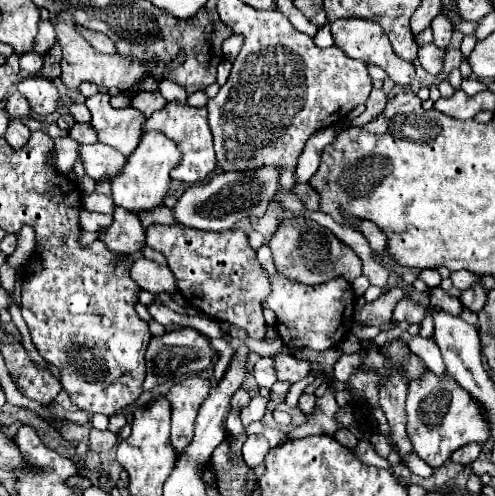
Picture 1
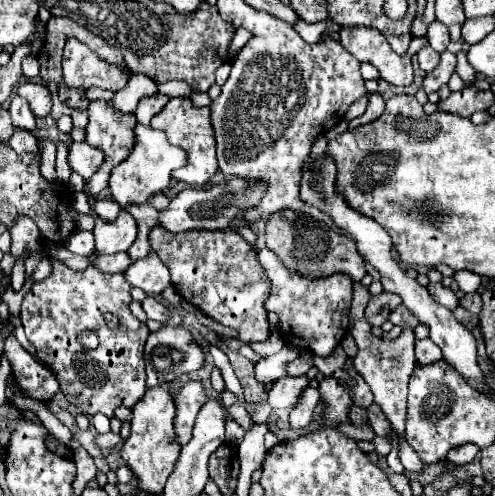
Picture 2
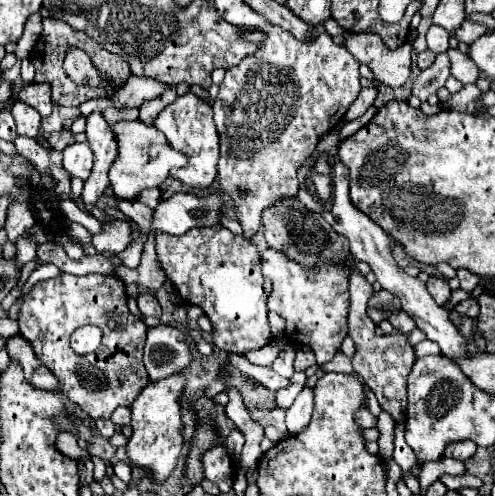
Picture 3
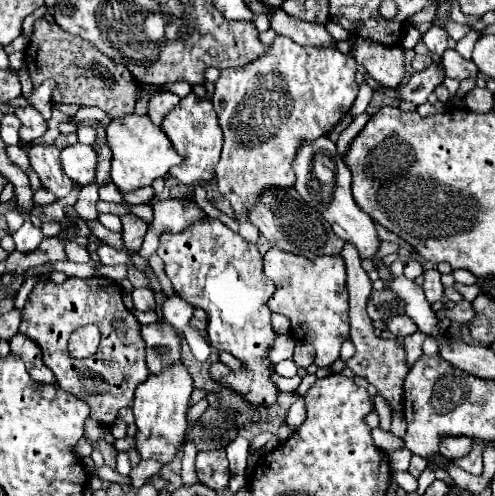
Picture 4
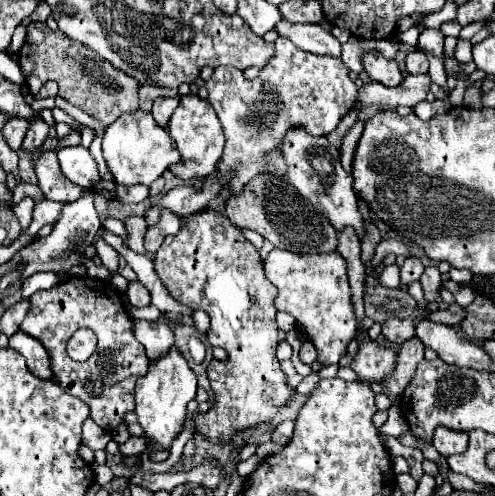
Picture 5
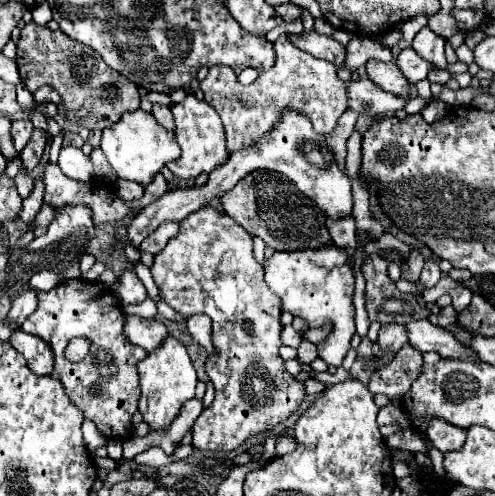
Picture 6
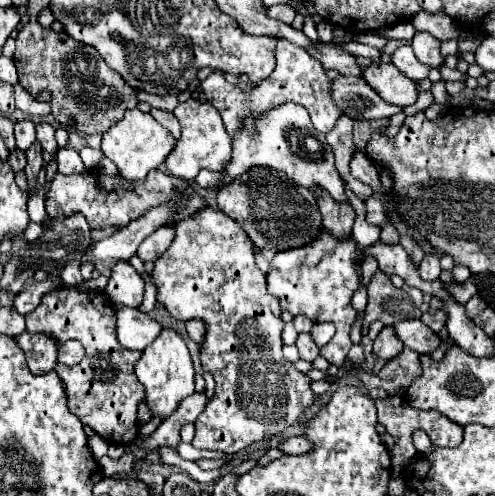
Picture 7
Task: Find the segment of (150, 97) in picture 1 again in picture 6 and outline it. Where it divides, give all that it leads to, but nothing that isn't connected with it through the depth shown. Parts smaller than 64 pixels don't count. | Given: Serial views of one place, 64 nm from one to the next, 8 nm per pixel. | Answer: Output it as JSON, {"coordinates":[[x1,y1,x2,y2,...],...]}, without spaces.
{"coordinates":[[154,104,154,108,152,108,152,114,154,114,154,118,164,126,164,128,172,128,172,124,174,124,174,120,172,120,172,112,170,112,170,106,162,106,162,104]]}

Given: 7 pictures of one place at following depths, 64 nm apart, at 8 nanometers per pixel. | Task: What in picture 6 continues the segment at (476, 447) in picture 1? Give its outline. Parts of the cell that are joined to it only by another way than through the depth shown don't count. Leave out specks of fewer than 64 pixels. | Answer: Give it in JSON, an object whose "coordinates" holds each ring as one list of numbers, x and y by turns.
{"coordinates":[[432,420,428,426,428,438,434,448,440,452,452,452,464,446,466,432,460,432,460,428,452,428,452,424,444,424,444,420]]}

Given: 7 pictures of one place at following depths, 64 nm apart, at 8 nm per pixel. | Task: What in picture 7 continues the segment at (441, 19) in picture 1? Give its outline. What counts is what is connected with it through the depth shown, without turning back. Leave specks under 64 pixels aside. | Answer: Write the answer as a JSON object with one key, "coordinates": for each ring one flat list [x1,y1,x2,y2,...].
{"coordinates":[[416,32,414,40,412,40,412,48,416,58,420,58,424,64,432,66,432,68,440,68,444,64,442,52,440,52,440,40,434,38,428,32]]}

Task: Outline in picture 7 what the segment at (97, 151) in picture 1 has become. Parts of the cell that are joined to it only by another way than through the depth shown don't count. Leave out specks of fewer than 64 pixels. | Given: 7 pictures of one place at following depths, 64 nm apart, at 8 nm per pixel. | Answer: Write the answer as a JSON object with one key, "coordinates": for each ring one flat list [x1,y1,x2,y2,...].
{"coordinates":[[60,148,58,150,58,172,60,174,82,174,88,168,84,166,80,154,72,148]]}

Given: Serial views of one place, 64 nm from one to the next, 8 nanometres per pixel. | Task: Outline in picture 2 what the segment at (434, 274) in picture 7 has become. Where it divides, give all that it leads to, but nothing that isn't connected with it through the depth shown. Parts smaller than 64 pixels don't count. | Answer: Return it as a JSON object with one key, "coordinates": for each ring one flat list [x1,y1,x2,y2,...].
{"coordinates":[[428,284,428,292,430,292,430,296,438,302,438,304,442,304,444,308,448,308,448,310,456,310,458,308,458,298,456,298,456,294,450,290,450,288,444,288,442,284]]}

